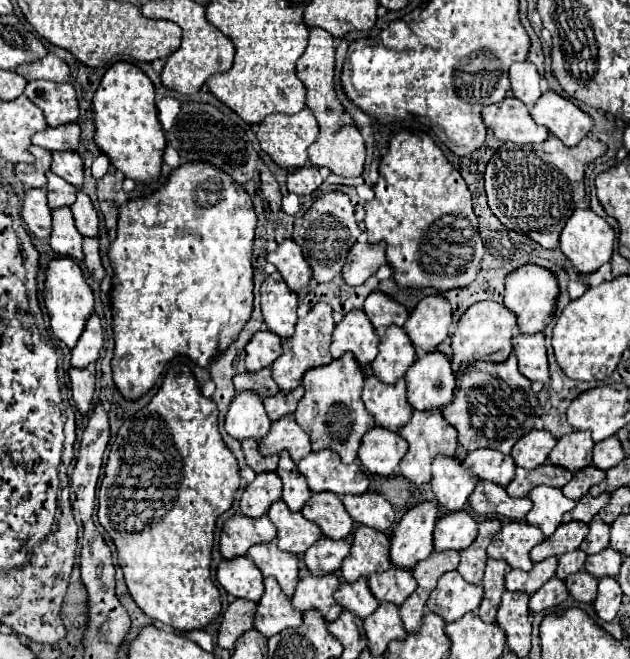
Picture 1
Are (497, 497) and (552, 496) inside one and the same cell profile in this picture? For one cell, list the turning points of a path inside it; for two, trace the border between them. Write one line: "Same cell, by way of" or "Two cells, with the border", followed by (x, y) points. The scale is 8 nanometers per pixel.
Two cells, with the border (525, 520), (528, 511), (530, 511), (530, 509), (532, 509), (533, 507), (532, 500), (529, 498), (529, 496)

